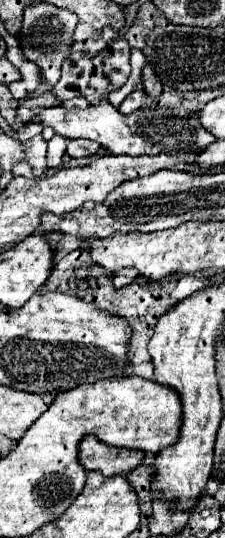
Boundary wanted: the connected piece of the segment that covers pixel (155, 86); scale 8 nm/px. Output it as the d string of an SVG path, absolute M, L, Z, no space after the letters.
M149 63L142 71L142 85L144 85L144 93L152 99L158 99L162 95L163 85L160 83L160 78L154 75L154 69Z

